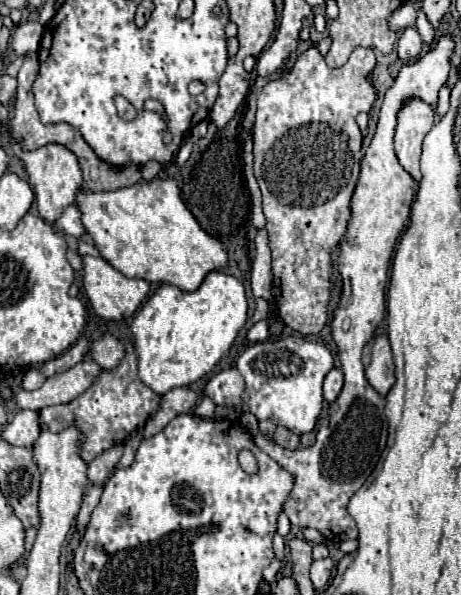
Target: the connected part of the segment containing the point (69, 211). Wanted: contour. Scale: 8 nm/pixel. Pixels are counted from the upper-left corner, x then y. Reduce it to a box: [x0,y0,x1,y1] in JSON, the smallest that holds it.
[56,205,86,237]

